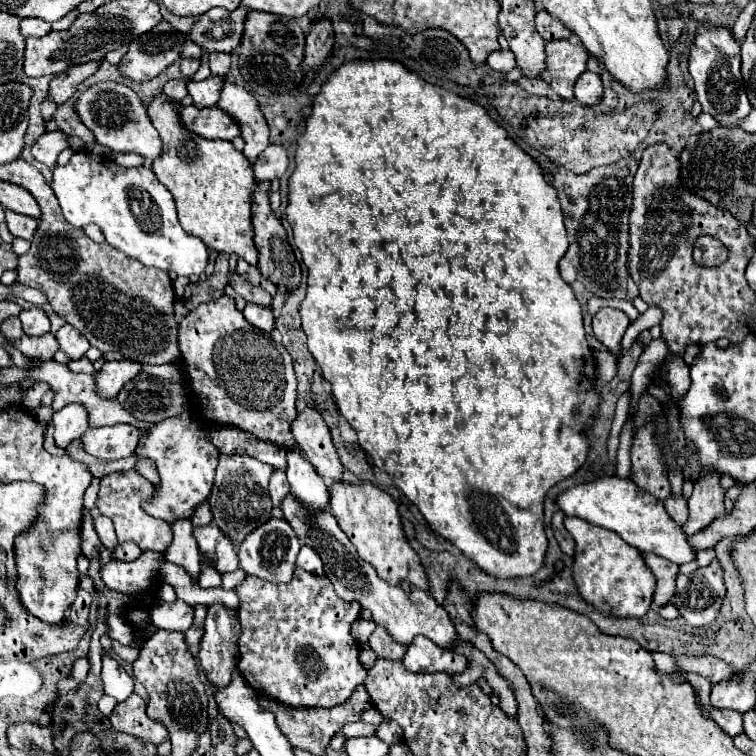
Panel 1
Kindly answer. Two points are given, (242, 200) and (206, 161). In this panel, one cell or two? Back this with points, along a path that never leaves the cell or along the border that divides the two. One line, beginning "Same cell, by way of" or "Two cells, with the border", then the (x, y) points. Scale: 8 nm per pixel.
Same cell, by way of (231, 184), (228, 165)

